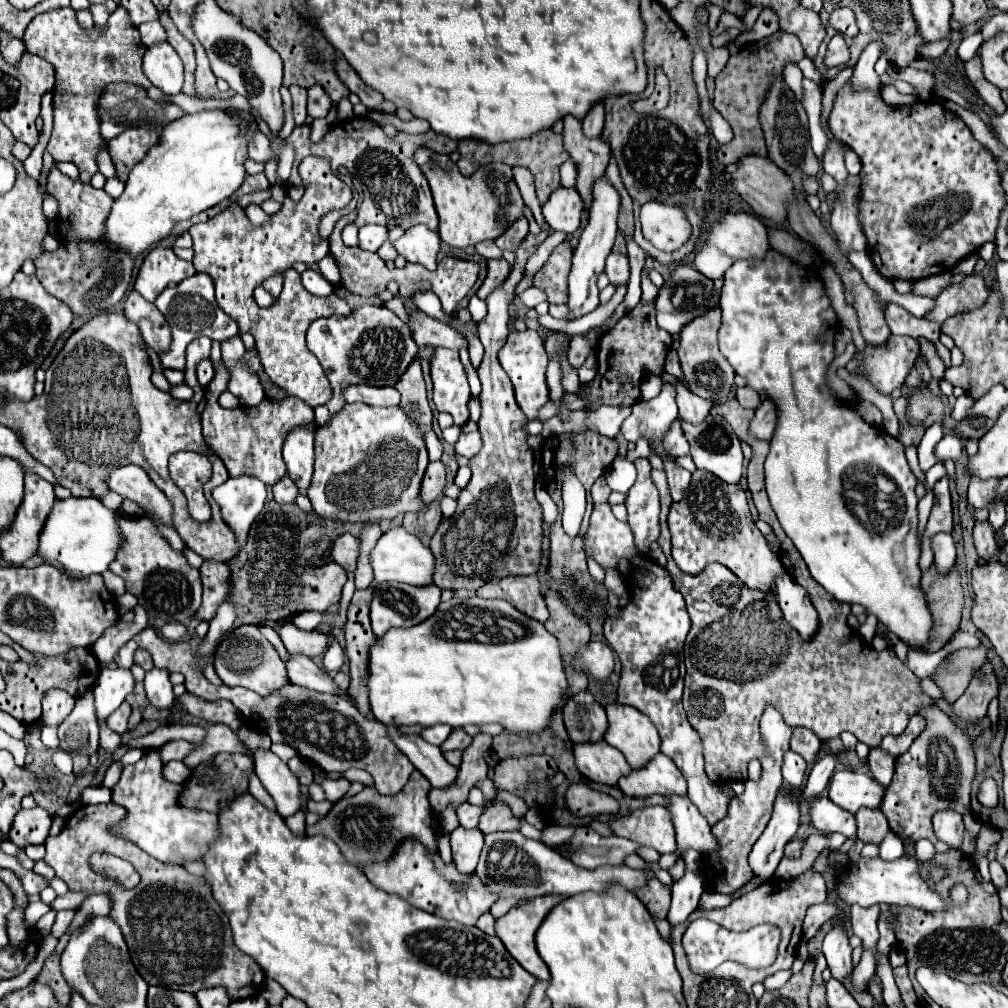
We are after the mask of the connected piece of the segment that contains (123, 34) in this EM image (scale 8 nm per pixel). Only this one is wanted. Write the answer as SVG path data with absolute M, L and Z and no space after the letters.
M121 6L109 16L105 28L81 28L73 8L57 8L43 12L31 20L25 30L27 52L49 60L55 66L55 124L47 152L55 162L73 162L79 166L81 182L89 182L99 170L97 154L105 148L105 140L99 132L101 118L97 112L97 102L103 90L115 82L129 82L143 88L151 88L151 82L143 74L141 60L145 46L141 42L139 30L127 20L127 12Z

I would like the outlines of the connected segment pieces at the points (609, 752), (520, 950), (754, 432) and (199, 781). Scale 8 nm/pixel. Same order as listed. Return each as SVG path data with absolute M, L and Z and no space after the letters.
M605 740L573 744L573 756L577 770L593 782L615 786L619 776L631 772L631 766L623 760L623 754Z
M541 896L535 900L527 900L521 902L517 906L513 906L505 916L495 920L495 932L501 938L501 942L505 944L507 952L529 972L533 974L537 980L549 980L549 970L545 966L545 962L537 956L537 948L535 948L535 932L539 928L539 924L543 922L543 918L549 914L549 910L559 904L563 898L561 896Z
M765 400L757 410L751 420L749 432L755 440L769 440L775 430L775 406L771 400Z
M219 754L211 758L209 762L199 764L191 770L189 780L183 786L183 792L179 794L179 804L185 808L197 808L207 812L217 812L217 802L223 798L233 798L239 792L247 790L247 778L253 770L253 758L245 754Z

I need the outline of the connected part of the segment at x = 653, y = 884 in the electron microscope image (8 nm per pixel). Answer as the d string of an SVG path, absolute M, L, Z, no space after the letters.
M645 868L645 884L641 888L635 888L635 896L645 904L645 908L655 918L665 918L667 908L671 902L671 888L661 884L661 880L655 876L651 868Z

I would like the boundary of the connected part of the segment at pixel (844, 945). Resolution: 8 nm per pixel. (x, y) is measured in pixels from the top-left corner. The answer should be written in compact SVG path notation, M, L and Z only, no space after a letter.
M845 920L837 924L823 940L823 954L827 958L829 970L835 980L843 982L847 976L853 972L853 962L851 962L851 946L847 940L847 924Z

